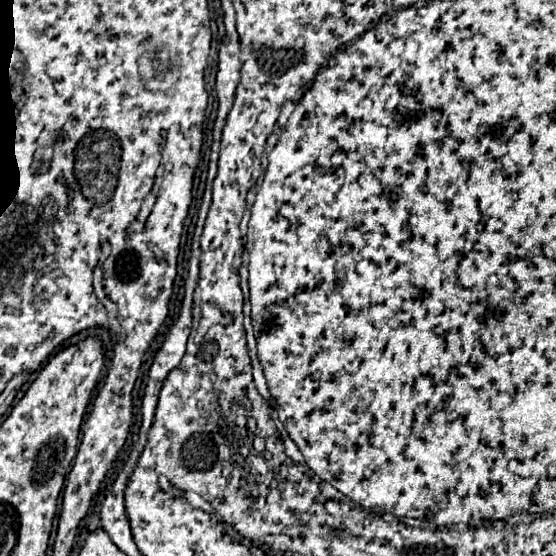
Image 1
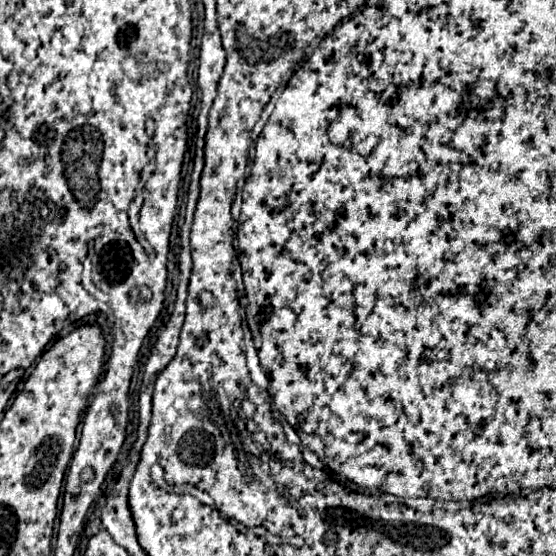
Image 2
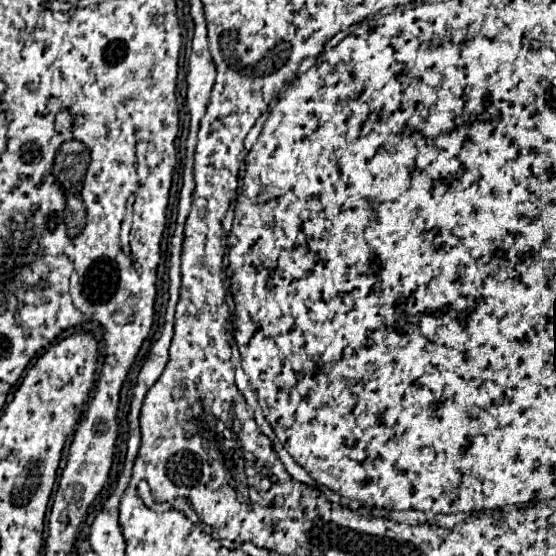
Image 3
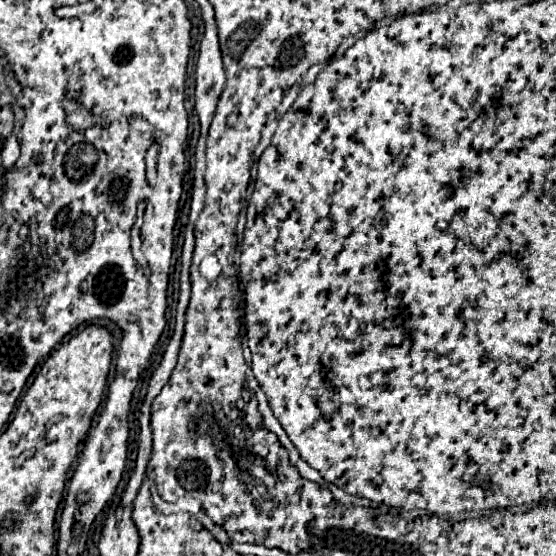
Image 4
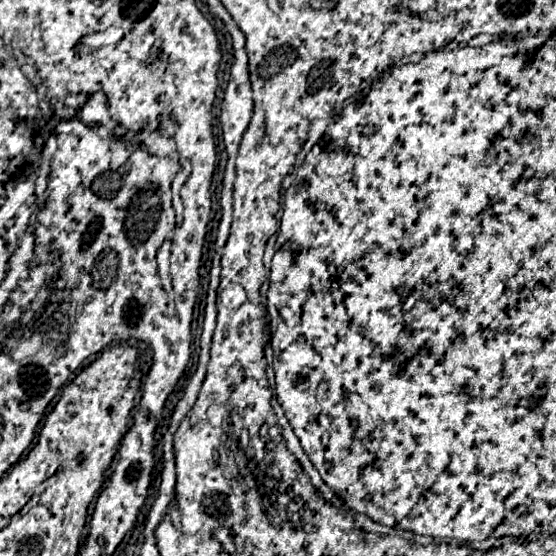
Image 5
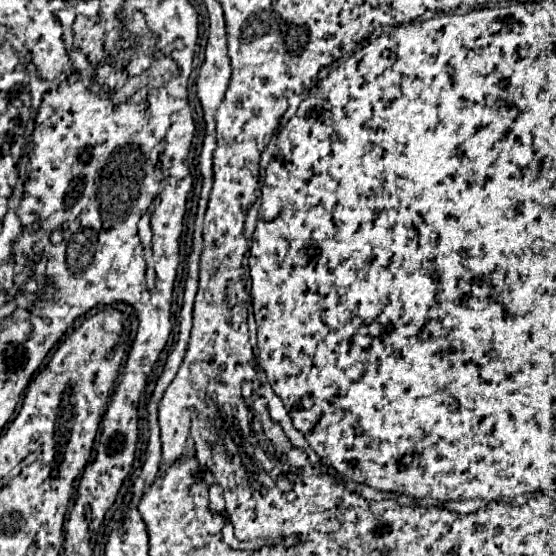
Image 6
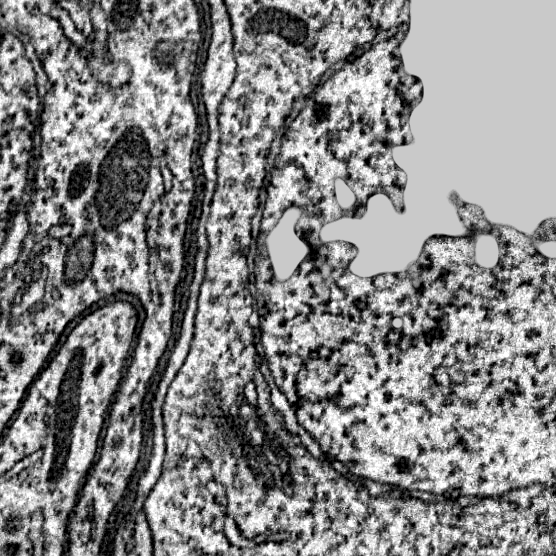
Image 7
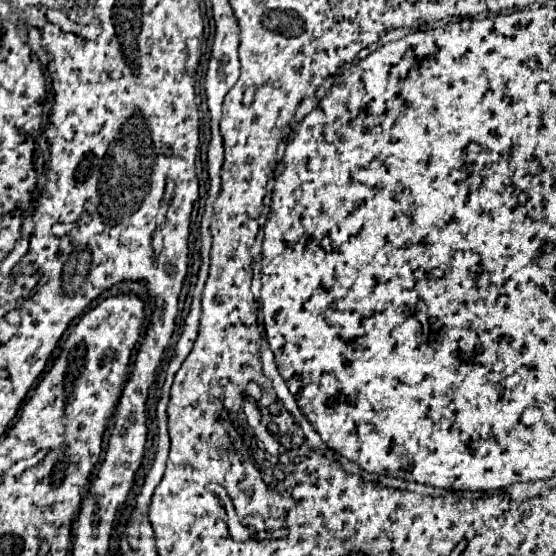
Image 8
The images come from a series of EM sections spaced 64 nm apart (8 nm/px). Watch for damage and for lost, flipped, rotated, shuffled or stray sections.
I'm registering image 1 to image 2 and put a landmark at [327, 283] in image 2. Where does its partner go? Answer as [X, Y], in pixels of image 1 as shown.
[338, 296]

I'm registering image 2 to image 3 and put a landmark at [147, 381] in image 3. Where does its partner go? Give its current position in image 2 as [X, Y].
[161, 363]

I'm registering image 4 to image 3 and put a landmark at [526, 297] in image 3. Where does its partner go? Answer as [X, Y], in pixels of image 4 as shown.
[533, 301]

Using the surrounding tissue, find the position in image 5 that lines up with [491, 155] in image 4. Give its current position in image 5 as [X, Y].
[515, 189]

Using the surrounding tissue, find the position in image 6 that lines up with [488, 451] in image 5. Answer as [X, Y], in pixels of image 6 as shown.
[468, 418]

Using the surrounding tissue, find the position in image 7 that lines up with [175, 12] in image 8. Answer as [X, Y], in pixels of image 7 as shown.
[175, 12]

